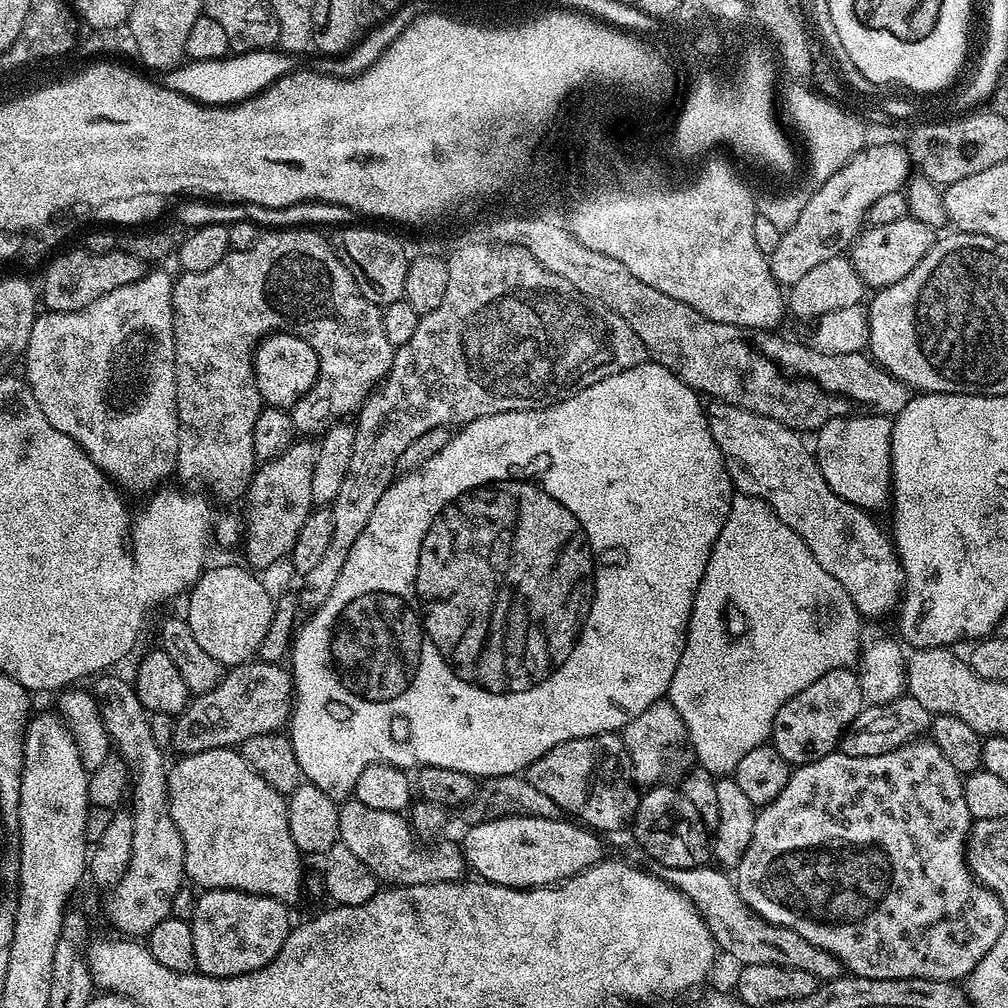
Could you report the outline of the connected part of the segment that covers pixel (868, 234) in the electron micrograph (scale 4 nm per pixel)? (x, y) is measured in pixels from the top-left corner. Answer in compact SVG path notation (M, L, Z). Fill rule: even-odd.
M905 218L898 222L886 222L882 226L868 226L857 235L851 249L850 259L854 270L864 280L869 289L879 290L906 278L918 262L932 248L934 243L933 229L922 222Z

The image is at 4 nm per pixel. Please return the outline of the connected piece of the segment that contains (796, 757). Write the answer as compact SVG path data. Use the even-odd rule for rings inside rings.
M851 667L830 670L822 674L818 682L810 682L802 694L794 694L794 698L790 698L790 702L778 710L770 743L778 750L778 754L782 754L782 758L786 758L789 766L814 762L837 751L840 739L860 717L865 704L859 678Z

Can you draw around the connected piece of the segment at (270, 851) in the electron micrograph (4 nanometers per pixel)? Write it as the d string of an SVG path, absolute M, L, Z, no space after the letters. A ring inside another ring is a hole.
M235 747L180 756L177 761L168 773L168 805L174 826L178 826L178 834L182 834L185 877L200 890L233 888L285 902L292 902L296 895L301 895L306 868L300 861L300 847L290 834L288 801L281 792L250 770Z

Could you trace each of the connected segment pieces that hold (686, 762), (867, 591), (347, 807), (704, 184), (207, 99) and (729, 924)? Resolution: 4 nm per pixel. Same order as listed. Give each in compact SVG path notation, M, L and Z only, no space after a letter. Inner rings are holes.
M665 698L646 706L638 718L625 724L622 729L624 750L628 757L628 771L641 789L672 786L683 780L689 768L693 767L692 743L682 722L682 714Z
M712 402L707 405L706 415L710 434L718 446L724 459L728 476L732 480L733 489L742 496L756 496L765 500L778 514L778 518L788 520L794 534L806 542L810 554L818 558L822 570L830 574L850 594L854 606L860 611L861 617L884 616L888 611L895 609L902 600L902 585L904 583L904 569L900 566L900 557L889 533L884 532L871 520L873 518L867 511L844 501L827 485L822 476L822 470L816 464L815 455L803 444L801 433L786 430L786 426L769 417L758 413L747 413L745 409L723 402Z
M355 798L341 803L339 807L339 843L350 849L356 858L364 864L381 882L393 887L410 885L426 885L431 880L440 882L449 872L449 877L460 878L466 872L466 861L463 855L456 854L452 865L444 865L444 856L440 852L432 852L427 856L424 852L412 849L414 834L409 821L401 814L390 811L370 810Z
M712 160L693 180L689 179L684 182L684 192L652 192L652 196L616 196L616 192L612 192L612 196L600 196L600 200L592 200L592 204L584 204L580 212L570 214L570 232L578 242L582 242L582 246L590 250L598 250L598 254L618 258L618 262L622 262L622 266L626 266L626 270L630 270L634 278L646 282L647 285L662 291L670 298L677 299L678 302L684 302L715 323L729 324L741 330L746 327L772 330L776 328L775 324L783 318L784 312L786 316L786 296L782 291L782 286L772 276L769 257L764 256L762 250L758 250L754 242L754 218L757 215L757 197L752 197L751 190L736 177L735 170L724 160Z
M273 49L237 53L228 59L189 61L178 68L169 69L162 78L165 88L190 97L209 106L224 106L239 103L273 84L293 69L293 59L283 52Z
M716 866L703 868L665 868L659 869L660 879L665 880L672 888L677 888L698 910L698 914L712 931L717 949L737 960L737 965L776 964L780 968L793 968L810 974L818 982L837 980L842 975L839 958L822 950L822 946L814 946L802 938L802 934L794 934L794 930L780 928L777 924L768 924L760 916L754 915L742 902L733 877L727 871Z

